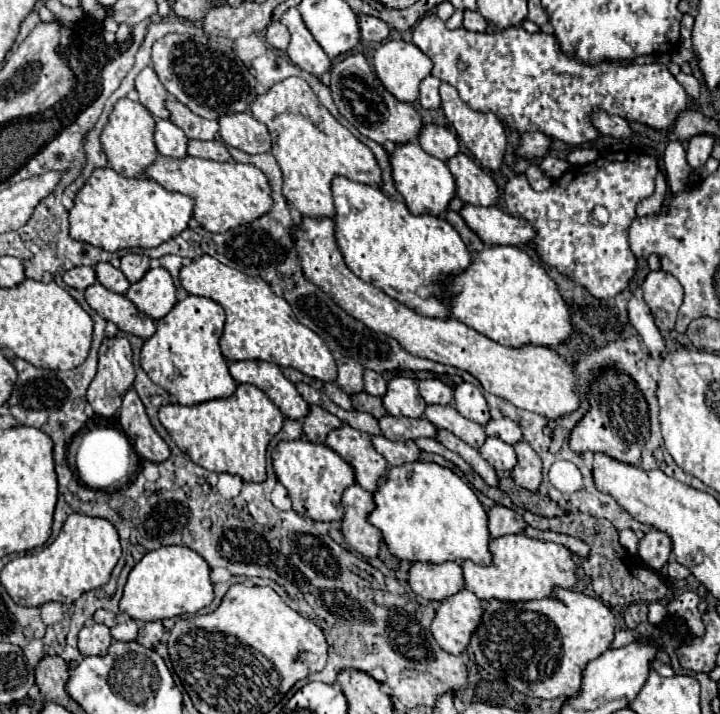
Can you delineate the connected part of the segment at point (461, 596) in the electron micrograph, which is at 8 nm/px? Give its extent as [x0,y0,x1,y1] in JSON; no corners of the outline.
[432,590,482,654]

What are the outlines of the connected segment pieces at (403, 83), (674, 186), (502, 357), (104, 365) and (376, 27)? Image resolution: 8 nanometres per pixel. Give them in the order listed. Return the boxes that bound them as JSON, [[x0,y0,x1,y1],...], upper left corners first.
[[374,40,432,102],[662,142,692,192],[294,218,580,420],[88,336,136,418],[358,16,390,44]]

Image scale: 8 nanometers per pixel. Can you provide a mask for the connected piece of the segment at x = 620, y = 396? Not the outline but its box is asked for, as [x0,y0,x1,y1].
[570,372,650,466]

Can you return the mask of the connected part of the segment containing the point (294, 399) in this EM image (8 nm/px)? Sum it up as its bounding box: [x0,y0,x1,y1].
[230,360,310,420]

